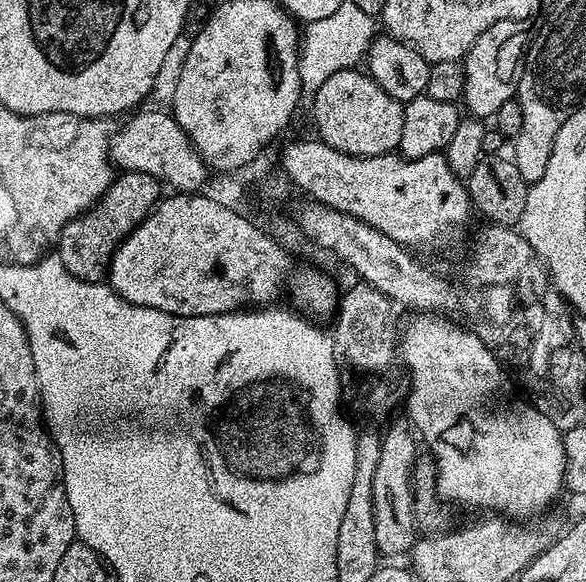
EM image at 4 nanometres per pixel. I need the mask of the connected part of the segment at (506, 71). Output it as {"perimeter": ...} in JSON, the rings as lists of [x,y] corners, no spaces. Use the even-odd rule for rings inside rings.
{"perimeter":[[[499,20],[494,22],[475,40],[462,57],[462,104],[476,118],[495,117],[502,102],[516,95],[518,65],[526,51],[523,20]]]}

